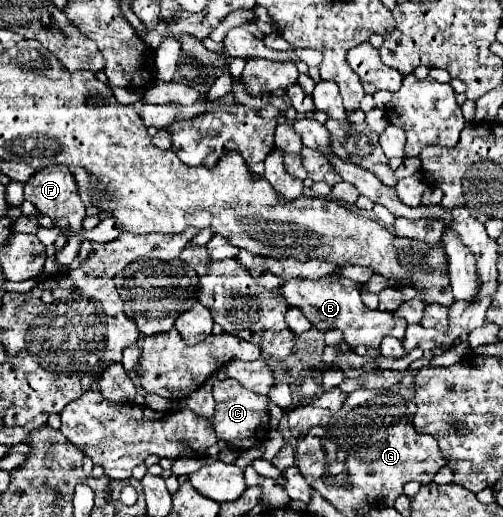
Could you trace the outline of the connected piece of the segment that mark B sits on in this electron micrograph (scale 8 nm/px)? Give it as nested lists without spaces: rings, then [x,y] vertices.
[[[330,277],[330,279],[320,279],[318,283],[314,281],[304,281],[304,279],[290,279],[284,283],[282,287],[282,295],[286,295],[286,301],[294,307],[300,307],[304,311],[304,315],[310,319],[310,323],[320,329],[320,331],[328,331],[328,329],[338,329],[344,333],[344,339],[348,345],[368,345],[368,347],[378,347],[382,343],[382,339],[386,335],[396,337],[396,339],[404,339],[406,333],[406,319],[390,315],[390,313],[382,313],[382,311],[370,311],[366,309],[366,305],[362,303],[360,297],[360,289],[354,281],[346,279],[346,277]]]

